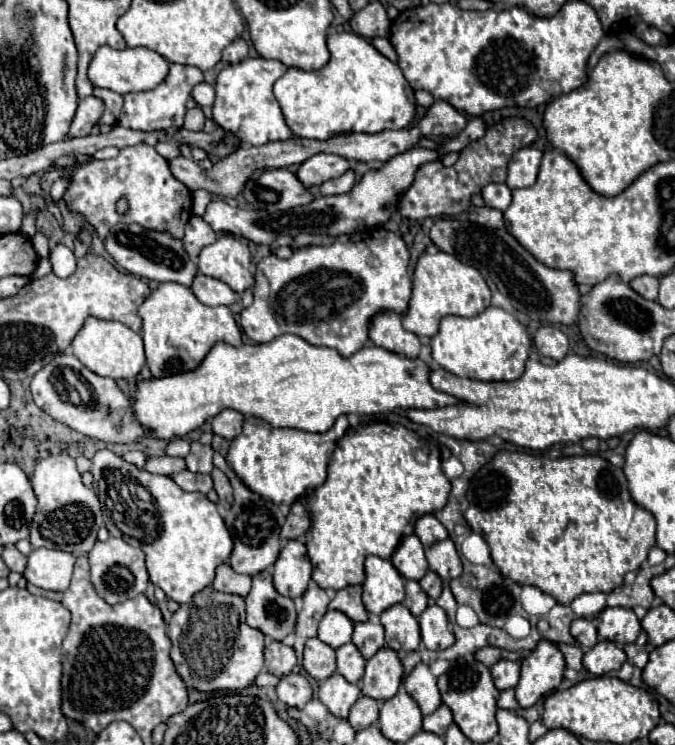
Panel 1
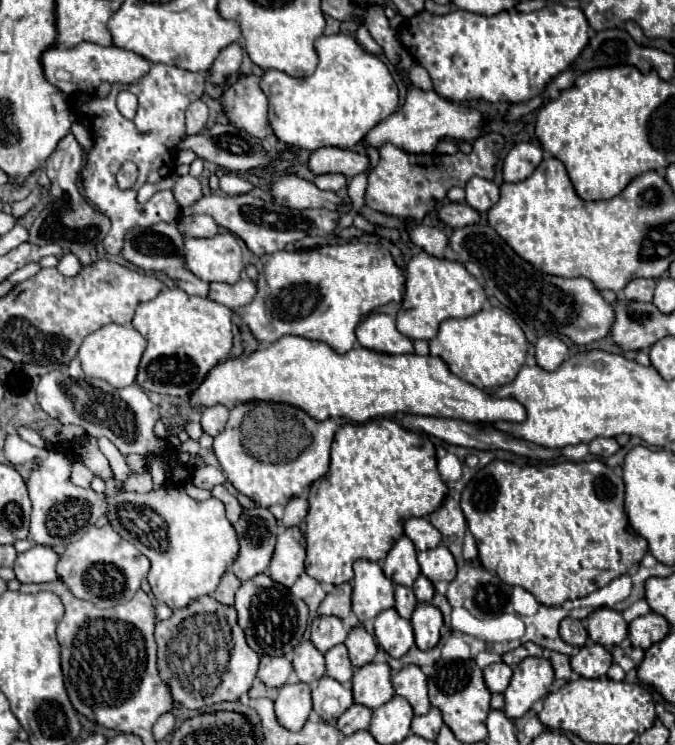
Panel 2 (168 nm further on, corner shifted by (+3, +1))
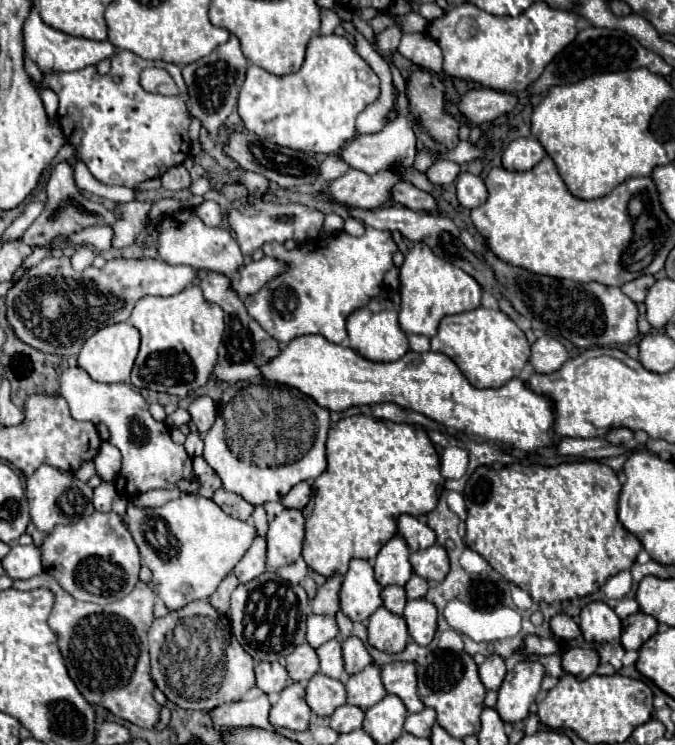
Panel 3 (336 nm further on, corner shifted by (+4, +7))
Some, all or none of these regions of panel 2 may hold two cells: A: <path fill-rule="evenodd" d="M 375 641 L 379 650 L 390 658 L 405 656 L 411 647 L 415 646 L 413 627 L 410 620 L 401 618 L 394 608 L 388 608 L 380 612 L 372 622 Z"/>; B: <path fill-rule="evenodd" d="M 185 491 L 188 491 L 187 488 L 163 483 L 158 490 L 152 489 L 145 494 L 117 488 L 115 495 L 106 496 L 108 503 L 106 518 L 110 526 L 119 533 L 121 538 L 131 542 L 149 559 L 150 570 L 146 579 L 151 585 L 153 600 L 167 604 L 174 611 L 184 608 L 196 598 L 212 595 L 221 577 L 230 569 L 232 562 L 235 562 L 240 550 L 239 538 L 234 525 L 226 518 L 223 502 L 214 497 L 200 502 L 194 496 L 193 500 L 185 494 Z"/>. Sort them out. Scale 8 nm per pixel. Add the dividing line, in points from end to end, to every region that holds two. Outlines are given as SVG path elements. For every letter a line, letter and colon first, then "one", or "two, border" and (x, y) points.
A: one
B: one

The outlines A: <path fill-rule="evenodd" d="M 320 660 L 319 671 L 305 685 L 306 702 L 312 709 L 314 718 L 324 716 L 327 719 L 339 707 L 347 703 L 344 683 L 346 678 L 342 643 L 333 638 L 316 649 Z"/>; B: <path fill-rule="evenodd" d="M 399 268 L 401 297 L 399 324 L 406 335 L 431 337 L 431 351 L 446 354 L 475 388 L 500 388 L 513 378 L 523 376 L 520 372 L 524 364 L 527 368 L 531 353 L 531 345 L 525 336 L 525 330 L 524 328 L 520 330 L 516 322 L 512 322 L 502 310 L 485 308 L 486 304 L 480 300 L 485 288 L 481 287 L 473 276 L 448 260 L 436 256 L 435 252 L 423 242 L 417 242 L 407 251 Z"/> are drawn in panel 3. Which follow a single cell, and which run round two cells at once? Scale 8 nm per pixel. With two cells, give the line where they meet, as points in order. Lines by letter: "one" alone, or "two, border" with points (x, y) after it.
A: two, border (318, 671), (331, 677), (343, 680)
B: two, border (483, 303), (466, 311), (446, 315), (439, 322), (436, 332), (431, 337)

